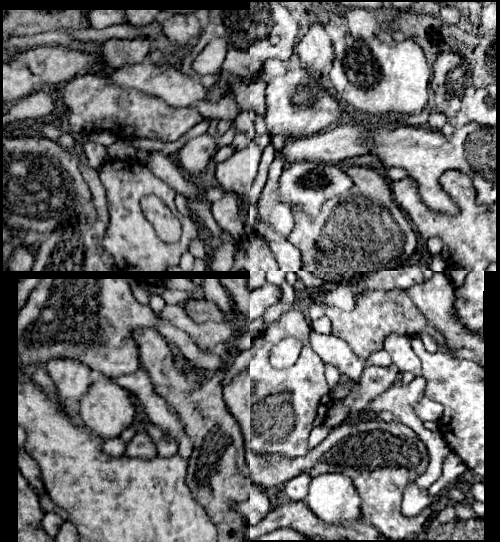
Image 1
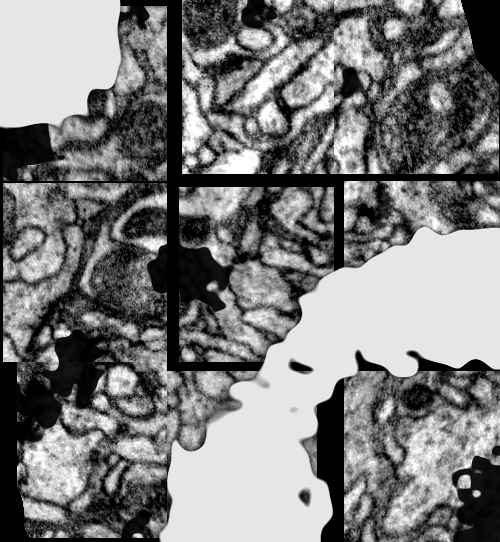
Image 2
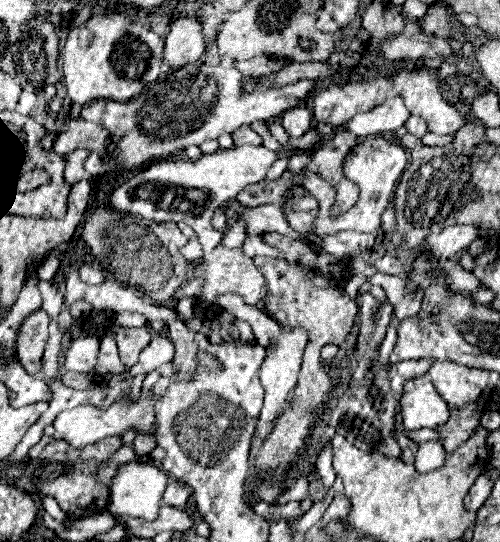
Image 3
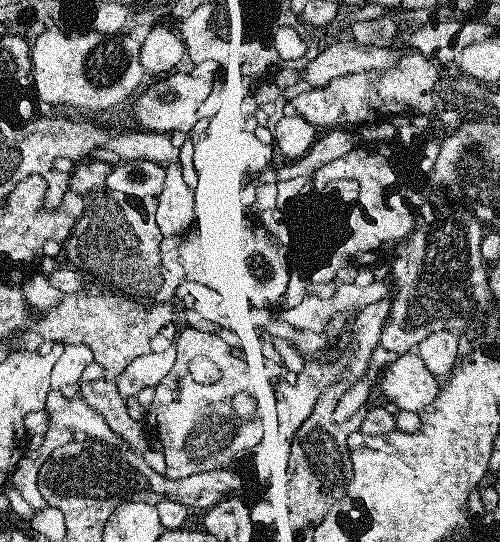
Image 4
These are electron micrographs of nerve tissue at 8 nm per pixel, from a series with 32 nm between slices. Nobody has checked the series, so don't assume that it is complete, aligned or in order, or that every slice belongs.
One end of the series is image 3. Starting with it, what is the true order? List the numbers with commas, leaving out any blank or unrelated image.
3, 2, 1, 4

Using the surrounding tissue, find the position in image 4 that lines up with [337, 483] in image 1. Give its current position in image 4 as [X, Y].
[128, 512]

